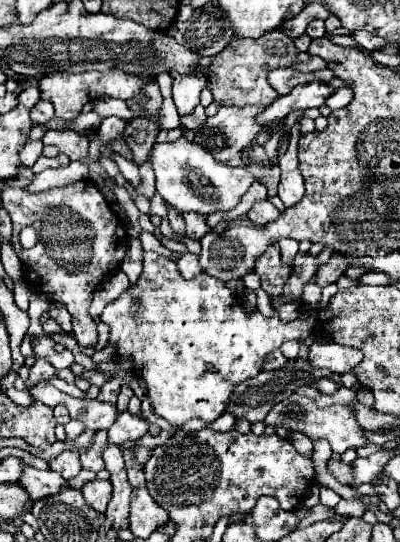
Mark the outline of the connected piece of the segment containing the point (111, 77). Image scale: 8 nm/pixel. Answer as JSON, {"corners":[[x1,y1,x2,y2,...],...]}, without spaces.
{"corners":[[89,71,89,73,79,73,79,75,45,75,39,79,39,89,41,89,41,99,47,99,55,105,55,115,63,117,63,119,75,119,85,103,91,103,95,99,101,97,111,97,111,99,133,99,135,95,141,93,141,85,145,81,151,81,151,77,137,77,137,75,129,75,123,71]]}

